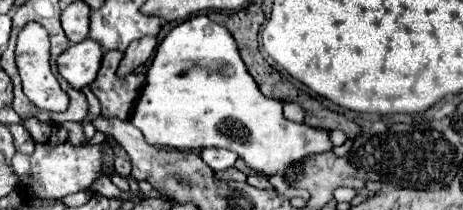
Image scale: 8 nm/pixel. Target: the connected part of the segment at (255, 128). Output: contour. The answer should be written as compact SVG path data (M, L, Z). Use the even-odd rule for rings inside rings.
M194 16L174 26L160 42L156 56L146 72L146 82L140 90L140 98L136 100L134 110L130 114L130 122L136 128L140 128L148 144L156 148L228 148L236 152L252 170L262 172L266 176L284 176L288 166L302 160L304 156L332 150L328 132L310 128L306 124L288 122L282 116L282 104L278 100L266 98L258 90L254 78L248 74L232 34L224 26L212 22L208 16Z

